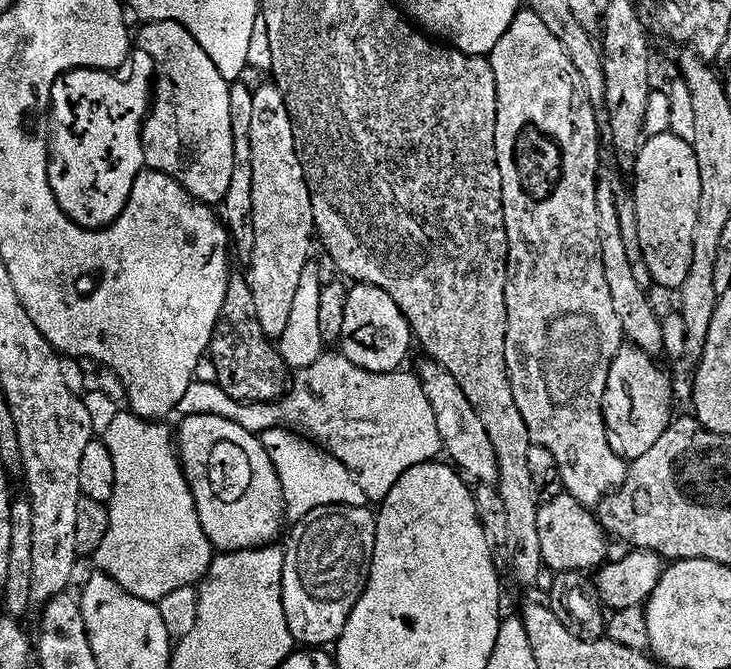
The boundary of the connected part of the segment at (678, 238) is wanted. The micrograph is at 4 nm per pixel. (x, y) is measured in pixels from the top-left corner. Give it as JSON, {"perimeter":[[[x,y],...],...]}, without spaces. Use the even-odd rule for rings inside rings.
{"perimeter":[[[671,131],[651,137],[650,142],[643,145],[639,159],[635,162],[634,176],[636,176],[634,199],[641,228],[641,247],[645,250],[645,260],[652,279],[664,288],[683,289],[694,262],[694,240],[696,231],[700,228],[702,207],[702,174],[695,147],[689,141],[672,135]]]}

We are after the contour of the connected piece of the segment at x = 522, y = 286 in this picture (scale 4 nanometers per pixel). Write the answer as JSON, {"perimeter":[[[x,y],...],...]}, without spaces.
{"perimeter":[[[522,10],[516,15],[510,30],[506,30],[502,42],[494,46],[490,63],[498,90],[496,149],[498,150],[498,166],[502,170],[504,217],[508,235],[508,342],[511,363],[515,367],[516,364],[520,367],[516,405],[518,410],[522,410],[522,418],[526,418],[526,430],[533,444],[542,446],[550,450],[550,454],[554,454],[562,474],[565,493],[575,498],[585,508],[592,510],[602,505],[617,490],[623,489],[628,482],[629,470],[624,457],[616,452],[614,441],[608,430],[608,423],[604,421],[604,395],[610,378],[610,368],[614,366],[614,360],[618,358],[620,349],[625,347],[626,339],[622,322],[615,313],[606,266],[603,264],[602,238],[599,232],[598,188],[602,171],[600,171],[600,124],[596,121],[597,105],[586,90],[586,82],[582,82],[582,74],[578,74],[578,66],[570,62],[570,54],[566,54],[562,42],[558,42],[558,38],[550,34],[546,22],[542,22],[542,18],[538,18],[538,14],[534,14],[531,10]]]}

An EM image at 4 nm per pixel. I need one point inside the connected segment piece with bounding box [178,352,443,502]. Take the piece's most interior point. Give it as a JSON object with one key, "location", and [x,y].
{"location":[381,425]}

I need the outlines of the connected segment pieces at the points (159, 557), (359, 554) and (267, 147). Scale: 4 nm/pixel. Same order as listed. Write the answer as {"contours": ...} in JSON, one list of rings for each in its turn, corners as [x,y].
{"contours":[[[[122,410],[114,418],[114,422],[110,426],[110,430],[104,435],[104,441],[107,448],[110,450],[111,457],[114,459],[115,466],[115,492],[114,498],[108,505],[110,520],[107,525],[106,534],[100,543],[100,546],[94,555],[94,562],[97,562],[97,568],[103,575],[111,577],[112,580],[118,582],[120,586],[127,590],[128,593],[134,594],[144,601],[159,603],[168,594],[176,592],[186,586],[193,587],[206,577],[209,566],[214,559],[214,549],[212,543],[206,538],[205,531],[202,530],[201,520],[198,518],[197,506],[193,500],[192,491],[189,488],[188,480],[184,476],[183,465],[179,460],[179,451],[176,445],[176,440],[172,431],[165,427],[166,424],[157,421],[143,420],[135,413]]],[[[371,507],[325,508],[303,525],[304,533],[297,538],[296,544],[287,545],[284,554],[282,602],[290,634],[297,645],[326,648],[335,645],[343,636],[346,622],[354,609],[360,605],[360,599],[368,588],[368,580],[372,577],[372,563],[376,549],[376,517],[377,513]]],[[[275,83],[256,88],[254,102],[253,148],[254,229],[257,230],[250,283],[262,330],[273,342],[279,342],[290,326],[294,300],[298,295],[302,274],[310,266],[308,255],[316,234],[313,200],[300,165],[300,149],[296,146],[296,128],[290,118],[285,96]]]]}

